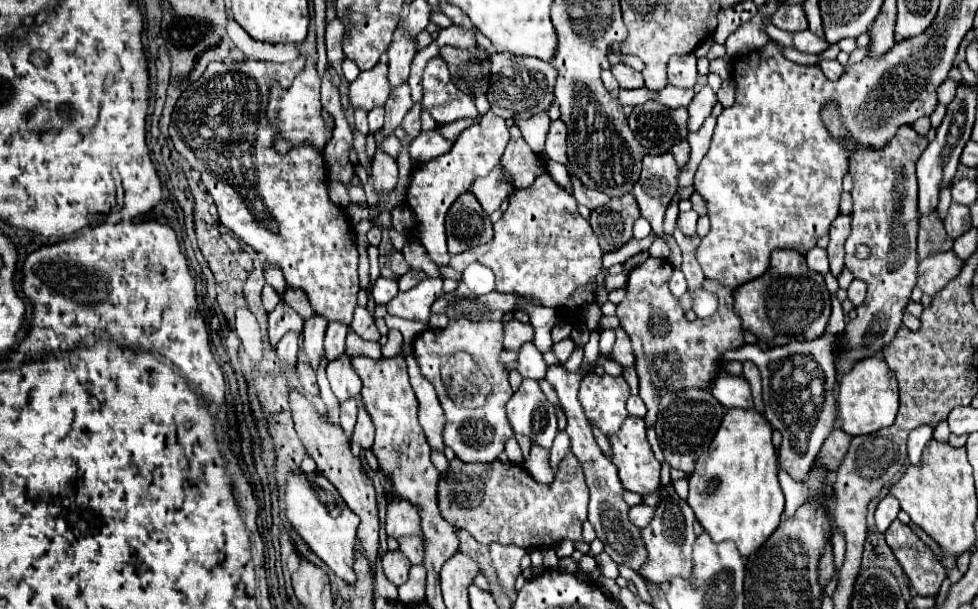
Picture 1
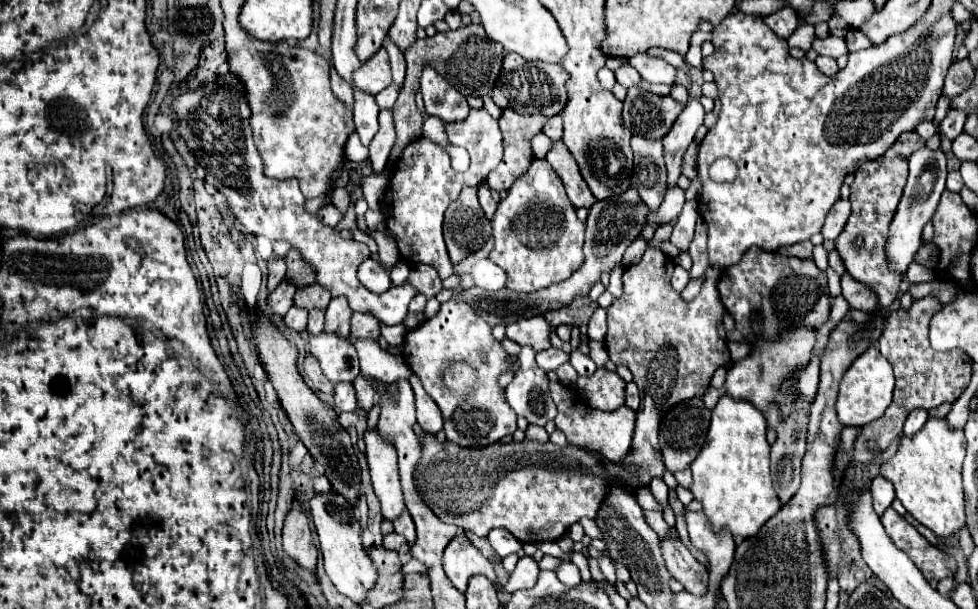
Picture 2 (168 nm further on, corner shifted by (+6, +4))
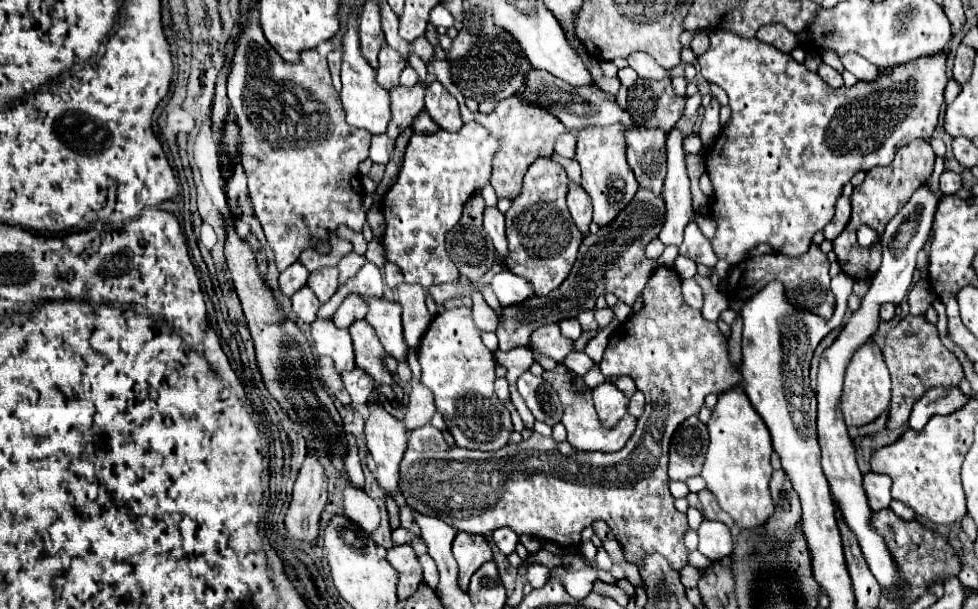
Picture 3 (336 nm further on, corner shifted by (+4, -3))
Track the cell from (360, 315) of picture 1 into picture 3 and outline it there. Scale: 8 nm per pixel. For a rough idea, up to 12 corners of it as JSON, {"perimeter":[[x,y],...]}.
{"perimeter":[[365,320],[351,324],[357,368],[397,398],[403,388],[383,364],[385,350]]}

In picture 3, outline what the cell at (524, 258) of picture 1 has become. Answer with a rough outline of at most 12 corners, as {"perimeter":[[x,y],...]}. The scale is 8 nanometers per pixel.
{"perimeter":[[539,158],[505,214],[505,268],[547,296],[583,240],[565,170]]}

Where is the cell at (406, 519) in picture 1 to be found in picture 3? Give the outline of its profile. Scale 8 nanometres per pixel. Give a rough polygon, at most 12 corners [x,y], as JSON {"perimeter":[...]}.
{"perimeter":[[381,402],[369,404],[365,442],[385,496],[399,494],[407,430]]}

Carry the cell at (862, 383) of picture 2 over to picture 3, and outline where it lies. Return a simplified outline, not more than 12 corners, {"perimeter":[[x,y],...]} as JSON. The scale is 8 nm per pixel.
{"perimeter":[[875,342],[845,372],[841,410],[857,428],[891,402],[889,370]]}

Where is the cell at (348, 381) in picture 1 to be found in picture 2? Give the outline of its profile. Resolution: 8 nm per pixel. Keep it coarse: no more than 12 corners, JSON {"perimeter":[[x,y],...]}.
{"perimeter":[[323,331],[309,337],[333,383],[353,381],[359,361],[351,339]]}

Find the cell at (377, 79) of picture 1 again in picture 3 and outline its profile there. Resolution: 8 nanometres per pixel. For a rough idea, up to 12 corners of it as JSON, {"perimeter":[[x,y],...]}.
{"perimeter":[[387,44],[379,52],[377,84],[391,90],[405,68]]}

